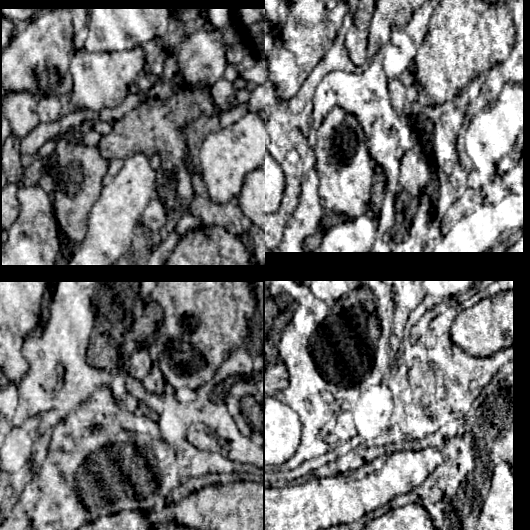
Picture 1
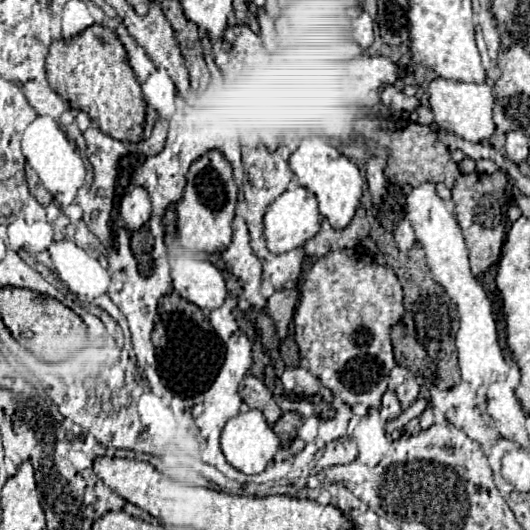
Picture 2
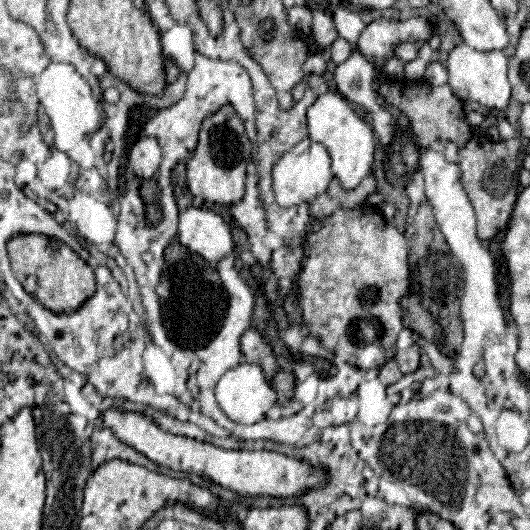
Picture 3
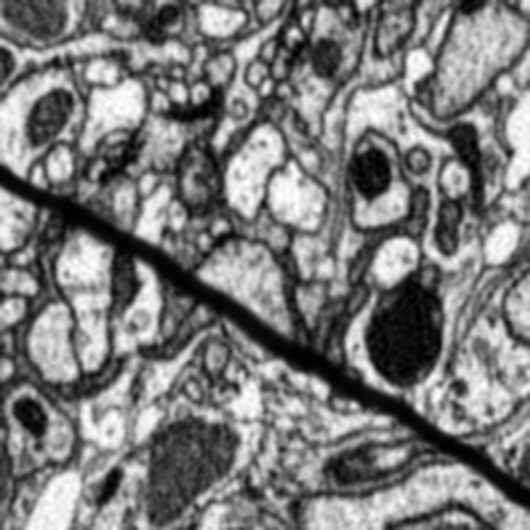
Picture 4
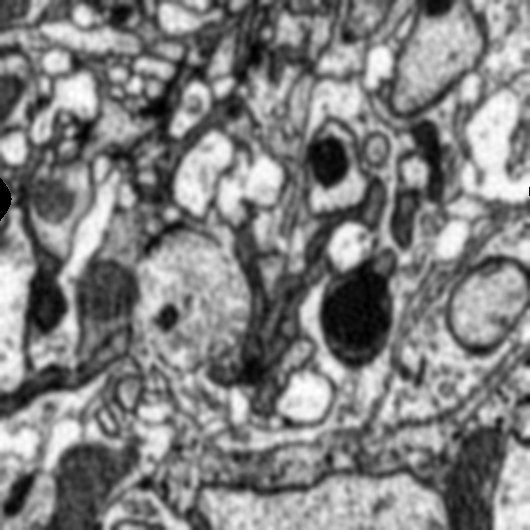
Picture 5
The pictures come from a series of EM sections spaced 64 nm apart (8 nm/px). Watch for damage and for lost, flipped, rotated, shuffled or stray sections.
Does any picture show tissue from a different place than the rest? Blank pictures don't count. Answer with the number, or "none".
none

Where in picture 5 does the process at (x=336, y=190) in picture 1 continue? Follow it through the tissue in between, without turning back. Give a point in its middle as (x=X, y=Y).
(x=336, y=183)

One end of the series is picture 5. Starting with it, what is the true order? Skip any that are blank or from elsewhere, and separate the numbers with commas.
5, 4, 3, 2, 1

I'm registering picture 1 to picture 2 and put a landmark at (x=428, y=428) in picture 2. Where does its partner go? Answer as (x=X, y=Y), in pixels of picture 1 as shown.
(x=115, y=411)

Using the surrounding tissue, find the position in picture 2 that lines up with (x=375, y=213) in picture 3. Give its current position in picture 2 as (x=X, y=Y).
(x=366, y=256)

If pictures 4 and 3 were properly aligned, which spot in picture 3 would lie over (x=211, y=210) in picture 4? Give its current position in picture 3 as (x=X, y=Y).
(x=384, y=180)

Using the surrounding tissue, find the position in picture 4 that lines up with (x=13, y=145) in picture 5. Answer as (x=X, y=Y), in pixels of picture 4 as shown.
(x=58, y=170)

